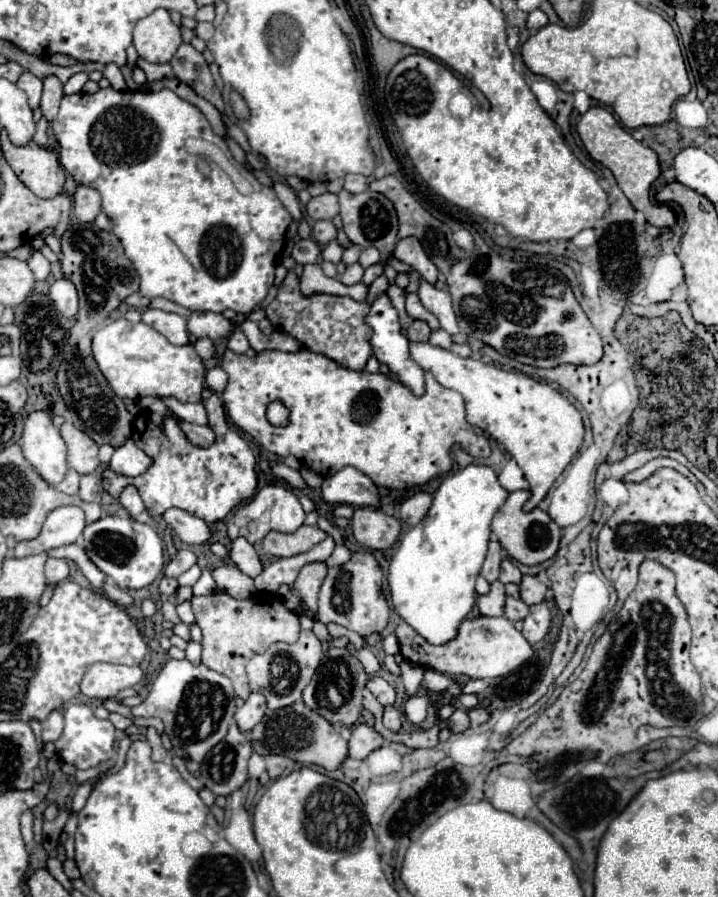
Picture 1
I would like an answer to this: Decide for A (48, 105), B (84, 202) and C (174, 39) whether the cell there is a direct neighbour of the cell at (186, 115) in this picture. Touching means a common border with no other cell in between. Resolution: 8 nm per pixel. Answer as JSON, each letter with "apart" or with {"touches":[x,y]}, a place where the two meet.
{"A":{"touches":[58,110]},"B":{"touches":[91,187]},"C":"apart"}

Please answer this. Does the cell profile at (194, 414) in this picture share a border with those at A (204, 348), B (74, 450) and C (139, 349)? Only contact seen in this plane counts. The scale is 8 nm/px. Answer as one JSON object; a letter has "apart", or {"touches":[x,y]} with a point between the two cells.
{"A":"apart","B":"apart","C":{"touches":[179,399]}}

